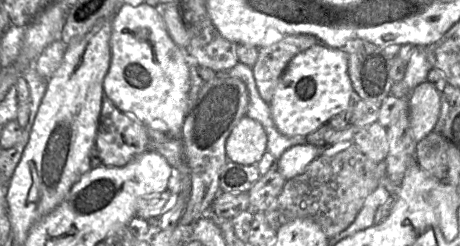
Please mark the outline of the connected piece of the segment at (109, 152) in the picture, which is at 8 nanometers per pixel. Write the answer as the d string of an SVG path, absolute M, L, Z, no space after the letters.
M104 95L95 138L103 166L122 167L147 150L146 125L122 112Z

